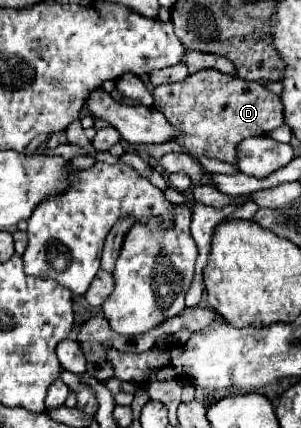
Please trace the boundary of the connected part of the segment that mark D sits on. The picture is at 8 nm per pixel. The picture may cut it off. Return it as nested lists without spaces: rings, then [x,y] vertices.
[[[203,69],[189,75],[181,83],[159,85],[153,91],[155,103],[169,123],[183,129],[183,137],[177,137],[177,143],[185,145],[191,153],[207,155],[235,165],[235,147],[247,137],[267,135],[269,131],[283,125],[283,109],[279,95],[271,93],[261,83],[237,79],[215,69]]]

